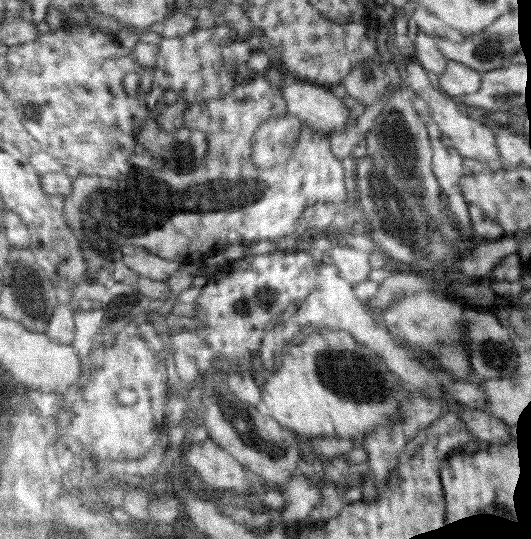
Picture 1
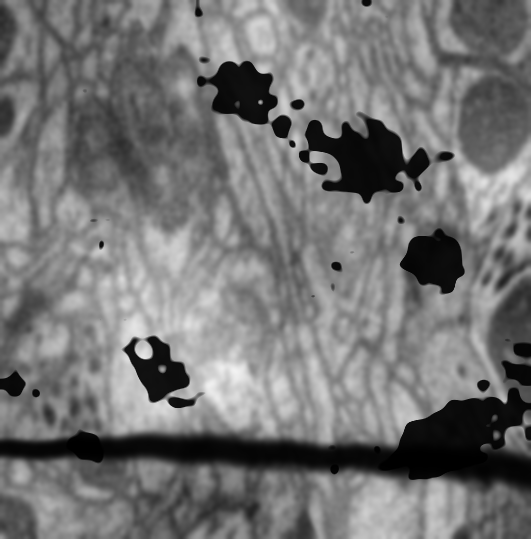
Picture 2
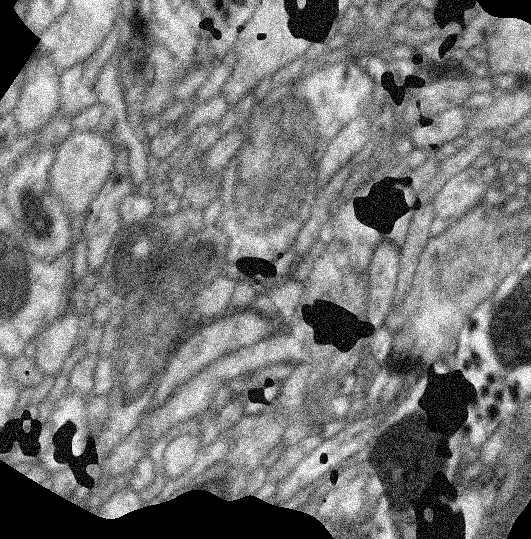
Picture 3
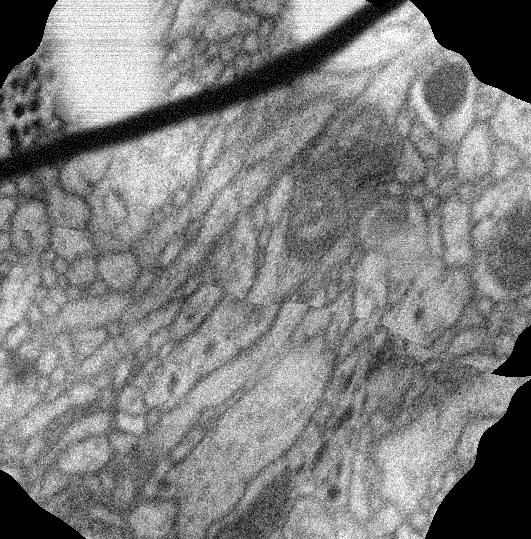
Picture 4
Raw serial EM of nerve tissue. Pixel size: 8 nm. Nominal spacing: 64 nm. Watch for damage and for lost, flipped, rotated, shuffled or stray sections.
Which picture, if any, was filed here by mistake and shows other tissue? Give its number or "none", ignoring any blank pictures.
1

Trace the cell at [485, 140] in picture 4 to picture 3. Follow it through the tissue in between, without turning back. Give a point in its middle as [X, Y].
[54, 347]

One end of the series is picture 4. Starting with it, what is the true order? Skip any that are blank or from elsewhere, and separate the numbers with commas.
4, 2, 3

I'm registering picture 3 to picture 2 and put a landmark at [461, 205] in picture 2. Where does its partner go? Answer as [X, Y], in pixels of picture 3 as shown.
[414, 384]

